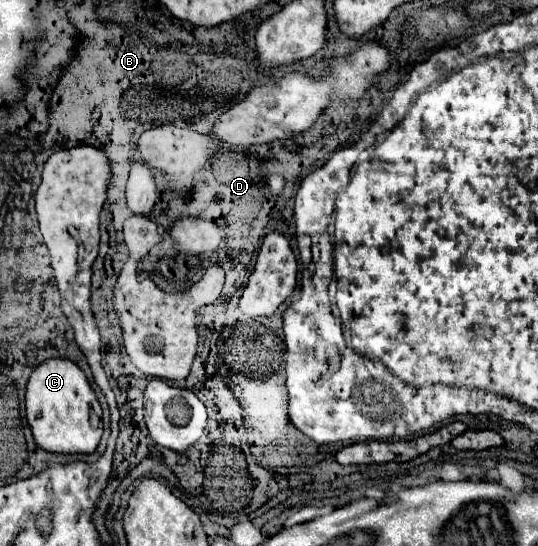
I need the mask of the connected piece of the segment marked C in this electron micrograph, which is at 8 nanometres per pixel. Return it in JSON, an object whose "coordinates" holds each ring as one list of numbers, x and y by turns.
{"coordinates":[[49,357,39,367,35,367,27,381,25,405,27,421,37,445,53,453,93,453,103,435,103,429,95,429,91,423,93,399,95,391,91,389,83,369,75,365,73,359]]}

